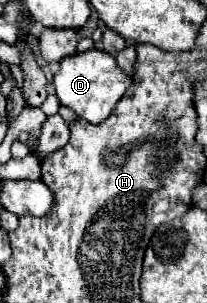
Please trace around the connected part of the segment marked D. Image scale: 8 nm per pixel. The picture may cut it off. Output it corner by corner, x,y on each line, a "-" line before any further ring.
98,49
64,57
60,61
58,73
54,75
54,91
60,99
60,105
72,109
80,119
86,119
88,123
104,121
112,113
116,101
124,95
130,83
132,77
118,67
116,59
110,53

